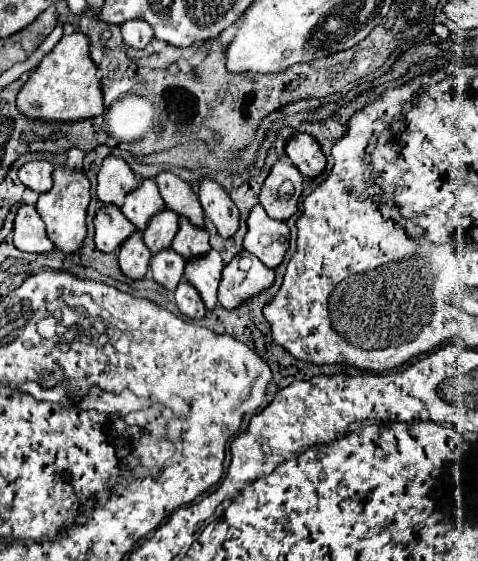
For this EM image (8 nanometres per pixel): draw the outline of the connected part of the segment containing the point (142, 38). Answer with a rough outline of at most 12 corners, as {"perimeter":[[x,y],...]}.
{"perimeter":[[144,19],[120,25],[128,47],[144,49],[154,31]]}

